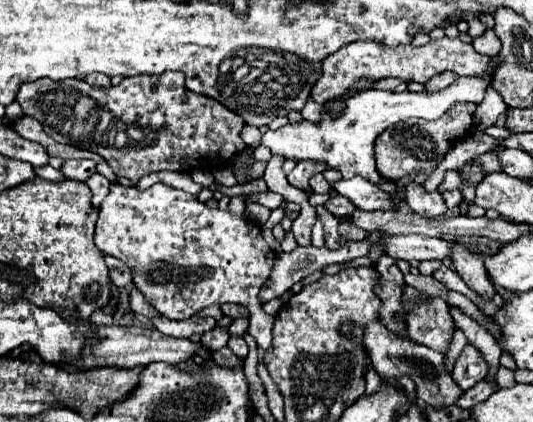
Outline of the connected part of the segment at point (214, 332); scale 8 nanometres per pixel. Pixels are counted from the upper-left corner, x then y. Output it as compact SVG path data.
M215 327L215 329L211 329L211 331L207 331L207 333L203 333L203 337L201 337L201 343L205 345L205 347L209 347L209 349L221 349L221 347L225 347L227 345L227 341L229 341L229 329L227 327Z

